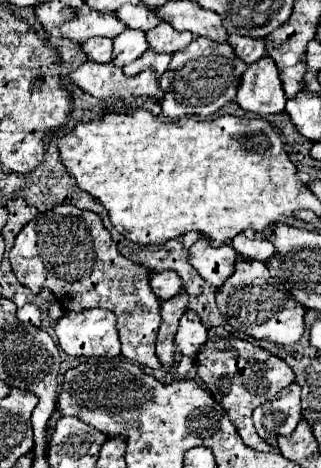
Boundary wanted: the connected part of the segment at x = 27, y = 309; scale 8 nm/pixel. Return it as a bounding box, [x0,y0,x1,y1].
[16,304,42,328]

